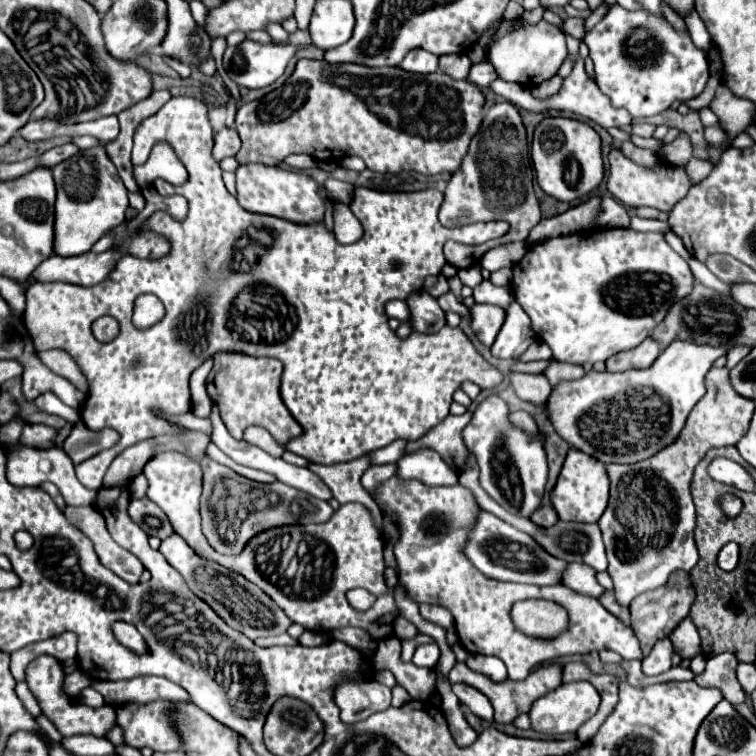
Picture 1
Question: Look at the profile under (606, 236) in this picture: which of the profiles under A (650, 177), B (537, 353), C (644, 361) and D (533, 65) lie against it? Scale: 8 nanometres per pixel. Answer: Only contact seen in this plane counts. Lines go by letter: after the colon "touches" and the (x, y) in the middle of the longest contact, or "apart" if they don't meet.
A: apart
B: touches (547, 345)
C: touches (627, 349)
D: apart

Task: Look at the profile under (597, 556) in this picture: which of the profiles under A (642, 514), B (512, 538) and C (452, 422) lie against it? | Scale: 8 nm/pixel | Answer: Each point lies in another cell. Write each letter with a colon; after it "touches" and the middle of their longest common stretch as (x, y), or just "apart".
A: touches (606, 557)
B: touches (508, 523)
C: touches (466, 465)

